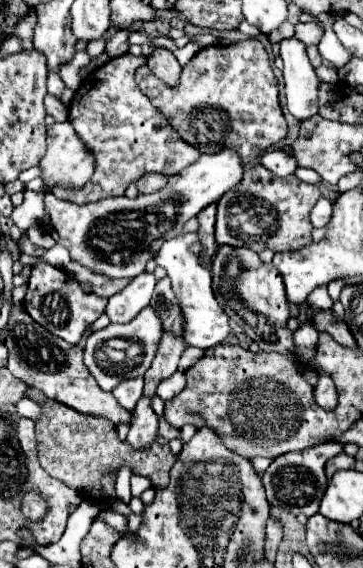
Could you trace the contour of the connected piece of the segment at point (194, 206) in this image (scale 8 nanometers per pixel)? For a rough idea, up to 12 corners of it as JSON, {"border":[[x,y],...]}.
{"border":[[237,152],[165,188],[91,204],[45,194],[71,260],[135,278],[161,244],[243,178]]}

